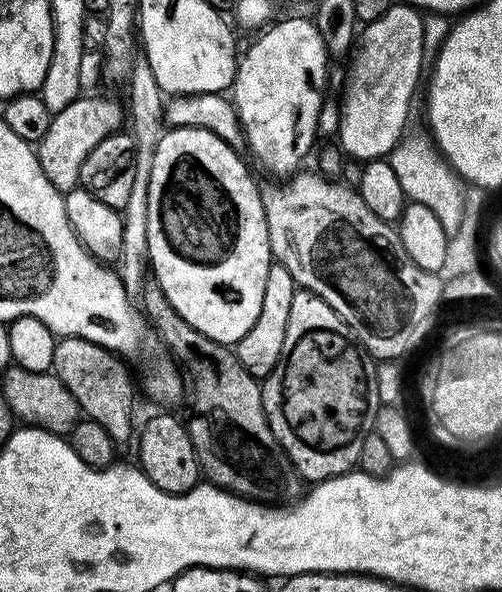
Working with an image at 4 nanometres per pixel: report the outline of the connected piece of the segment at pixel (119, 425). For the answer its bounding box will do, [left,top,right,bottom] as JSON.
[52,338,138,444]

